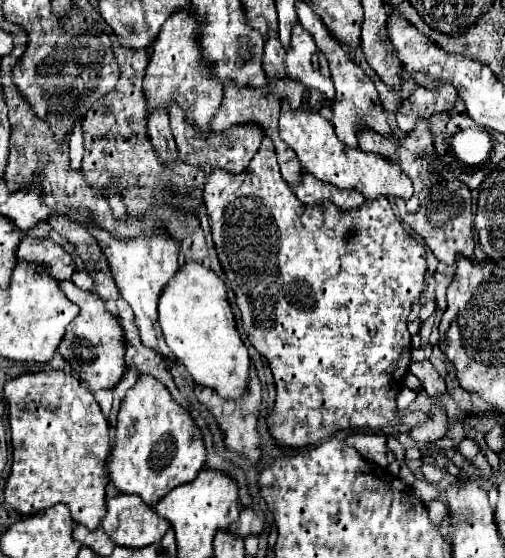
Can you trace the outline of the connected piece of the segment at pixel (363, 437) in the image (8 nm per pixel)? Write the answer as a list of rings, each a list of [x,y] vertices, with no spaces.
[[[350,434],[348,444],[354,446],[364,458],[374,460],[380,466],[388,466],[386,462],[386,436],[384,434]]]

